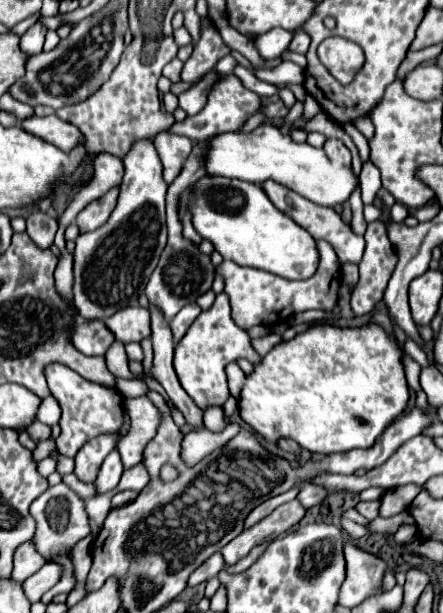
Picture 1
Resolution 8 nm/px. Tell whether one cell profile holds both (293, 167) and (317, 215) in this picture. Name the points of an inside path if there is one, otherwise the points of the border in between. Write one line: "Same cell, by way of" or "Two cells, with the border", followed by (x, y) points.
Two cells, with the border (261, 185), (266, 180), (273, 180), (314, 204), (333, 207)

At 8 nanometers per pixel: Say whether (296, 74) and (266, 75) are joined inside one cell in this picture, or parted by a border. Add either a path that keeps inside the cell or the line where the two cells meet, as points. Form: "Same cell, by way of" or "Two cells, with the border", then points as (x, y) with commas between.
Same cell, by way of (281, 74)

